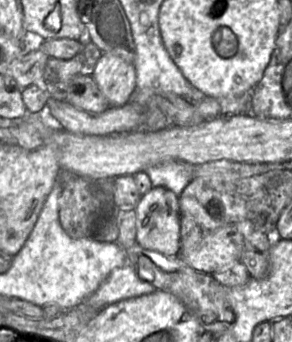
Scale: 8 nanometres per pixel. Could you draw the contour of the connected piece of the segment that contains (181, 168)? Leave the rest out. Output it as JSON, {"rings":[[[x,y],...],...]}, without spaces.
{"rings":[[[168,161],[145,170],[153,187],[165,187],[180,196],[193,178],[194,165],[182,161]]]}

